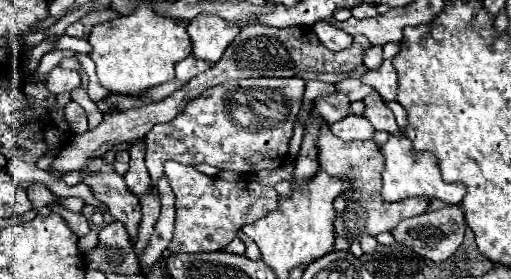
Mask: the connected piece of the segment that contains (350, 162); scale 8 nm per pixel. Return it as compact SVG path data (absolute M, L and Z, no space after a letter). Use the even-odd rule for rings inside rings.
M324 124L318 138L318 162L320 162L320 168L332 176L352 178L352 188L340 194L334 202L334 208L336 208L334 232L350 242L360 240L362 236L376 236L380 232L390 232L398 222L412 218L416 214L424 214L424 210L428 210L430 200L412 198L412 200L400 200L400 202L388 204L380 196L380 176L384 170L384 156L380 156L380 148L372 140L344 142L330 132L328 124Z

